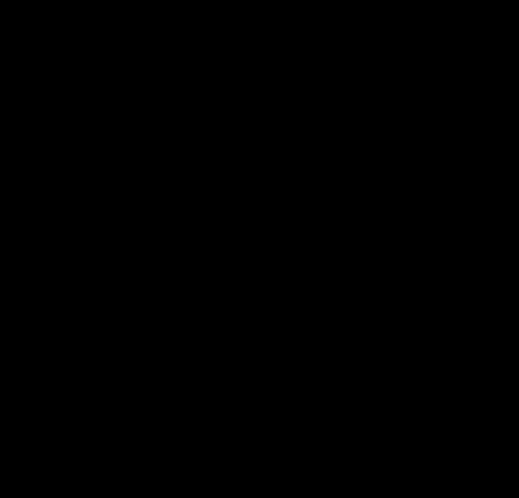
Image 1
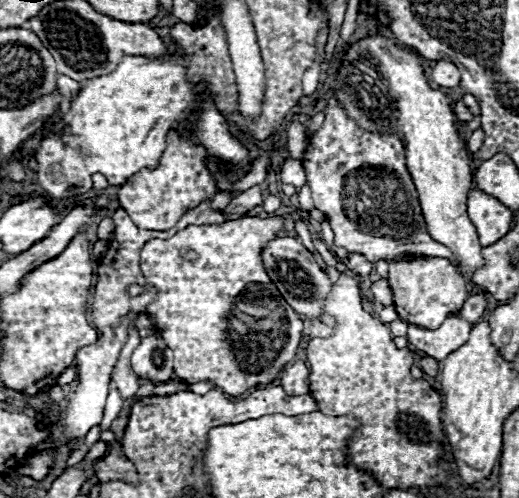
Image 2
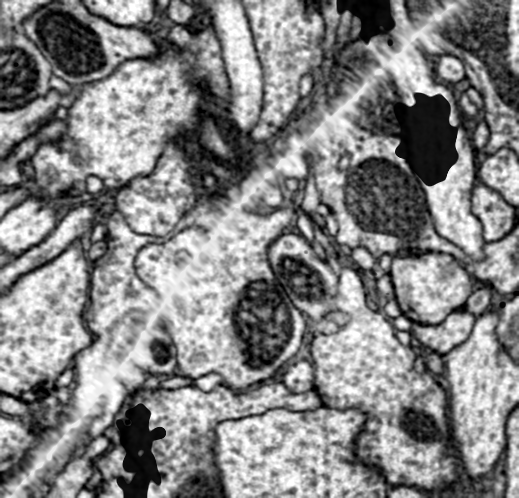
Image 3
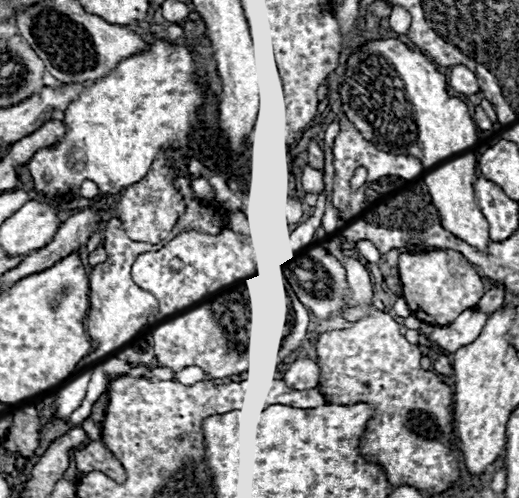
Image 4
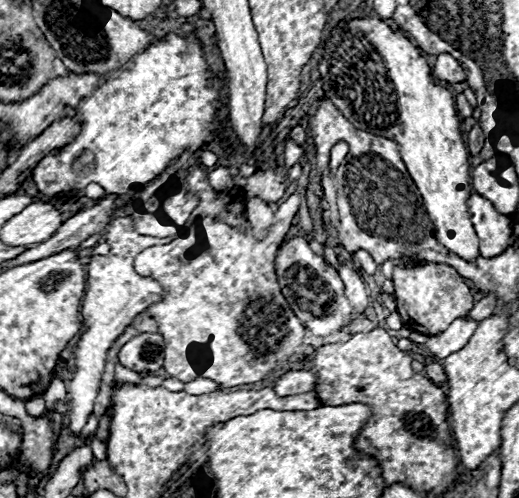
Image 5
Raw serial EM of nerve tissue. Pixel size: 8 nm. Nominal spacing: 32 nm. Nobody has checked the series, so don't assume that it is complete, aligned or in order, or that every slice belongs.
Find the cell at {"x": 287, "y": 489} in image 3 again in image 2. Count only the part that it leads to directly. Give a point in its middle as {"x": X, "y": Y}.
{"x": 278, "y": 479}

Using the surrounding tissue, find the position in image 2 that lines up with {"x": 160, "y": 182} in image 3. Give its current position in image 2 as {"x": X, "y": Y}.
{"x": 164, "y": 178}

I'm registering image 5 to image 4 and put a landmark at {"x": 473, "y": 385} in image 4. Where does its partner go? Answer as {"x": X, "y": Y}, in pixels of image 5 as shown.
{"x": 465, "y": 388}

